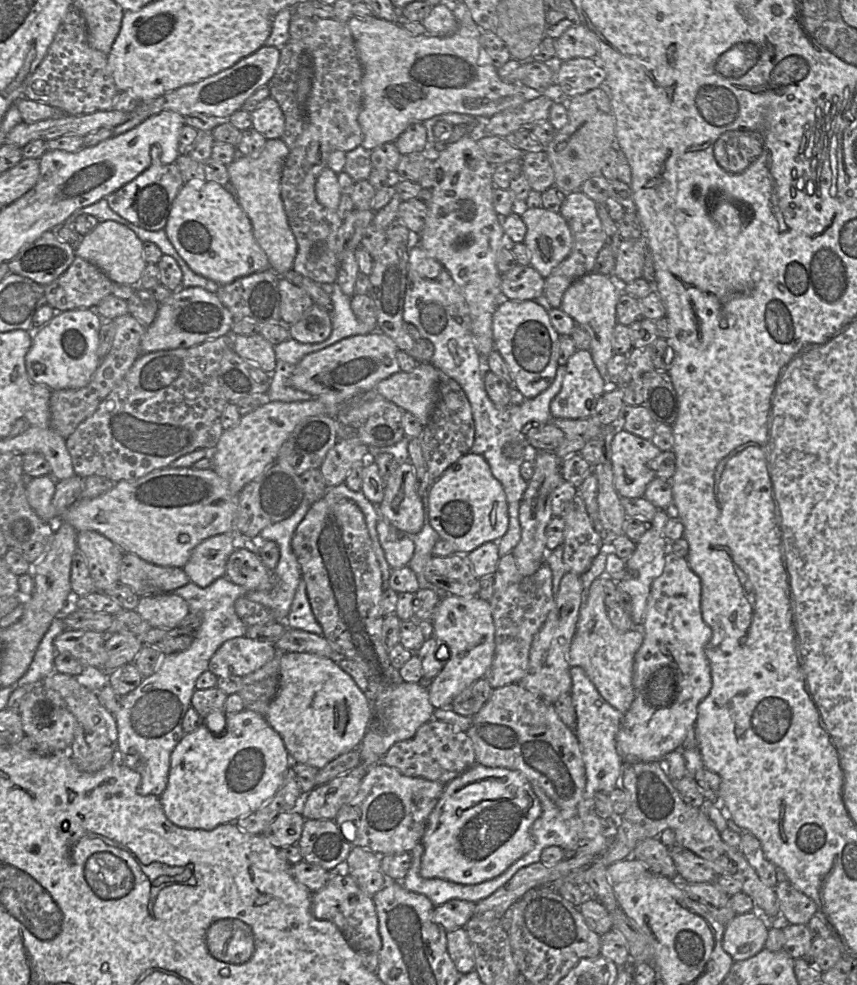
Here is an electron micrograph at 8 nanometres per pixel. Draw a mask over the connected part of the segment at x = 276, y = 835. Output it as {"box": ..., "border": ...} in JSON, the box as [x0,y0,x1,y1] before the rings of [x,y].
{"box":[262,810,305,847],"border":[[[296,810],[279,814],[262,832],[262,836],[274,847],[297,844],[305,819]]]}

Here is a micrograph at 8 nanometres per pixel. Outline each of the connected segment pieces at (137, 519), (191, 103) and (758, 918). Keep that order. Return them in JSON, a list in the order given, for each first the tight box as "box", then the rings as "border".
[{"box":[26,468,239,568],"border":[[[211,468],[157,469],[135,480],[119,481],[111,490],[96,498],[80,498],[60,515],[57,515],[52,505],[56,483],[57,481],[48,475],[33,478],[26,486],[28,503],[43,521],[52,524],[64,521],[72,525],[77,532],[89,530],[99,532],[114,542],[124,553],[135,554],[154,565],[183,568],[192,550],[203,540],[234,531],[234,520],[239,503],[238,494],[233,493],[228,483]]]},{"box":[132,45,280,119],"border":[[[264,45],[253,54],[239,60],[230,68],[213,76],[194,84],[182,86],[153,100],[141,101],[132,113],[147,111],[147,117],[151,117],[161,111],[168,110],[183,116],[202,113],[228,119],[233,113],[241,109],[246,99],[254,92],[260,87],[268,85],[278,66],[279,57],[280,49]]]},{"box":[722,910,769,961],"border":[[[756,910],[736,914],[726,925],[722,947],[734,961],[755,956],[765,948],[769,924]]]}]

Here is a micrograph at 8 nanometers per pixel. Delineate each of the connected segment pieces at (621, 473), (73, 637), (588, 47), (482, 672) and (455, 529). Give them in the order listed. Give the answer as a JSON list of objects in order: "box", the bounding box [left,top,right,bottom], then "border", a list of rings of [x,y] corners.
[{"box":[611,429,659,498],"border":[[[623,429],[615,434],[611,443],[611,463],[614,488],[621,498],[643,497],[648,484],[656,477],[656,461],[659,450],[650,440],[641,438]]]},{"box":[54,630,106,669],"border":[[[64,630],[54,639],[56,653],[69,652],[83,665],[102,669],[106,660],[106,633]]]},{"box":[555,25,598,62],"border":[[[584,25],[567,29],[555,40],[556,62],[572,58],[595,58],[598,55],[598,41]]]},{"box":[428,595,495,709],"border":[[[447,595],[442,598],[433,620],[433,636],[449,649],[449,658],[428,687],[434,709],[451,708],[453,699],[476,680],[486,676],[494,657],[495,627],[491,606],[478,596]]]},{"box":[428,452,509,554],"border":[[[468,452],[449,466],[428,489],[429,520],[440,539],[449,541],[456,553],[468,554],[487,542],[498,542],[509,525],[506,494],[492,475],[486,459]]]}]

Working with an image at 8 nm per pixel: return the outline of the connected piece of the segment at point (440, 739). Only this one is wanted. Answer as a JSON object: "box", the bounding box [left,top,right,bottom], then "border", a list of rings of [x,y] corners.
{"box":[380,718,476,785],"border":[[[431,718],[418,728],[413,737],[393,744],[380,763],[397,769],[405,776],[423,778],[446,785],[475,765],[476,756],[471,739],[466,732]]]}

